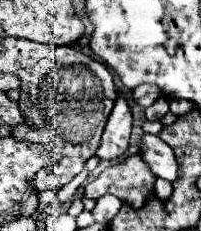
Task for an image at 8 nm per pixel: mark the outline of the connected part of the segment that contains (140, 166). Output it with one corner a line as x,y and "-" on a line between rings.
134,154
124,162
102,170
98,178
86,184
84,196
98,200
104,194
114,194
122,200
122,204
138,210
154,194
154,182
156,176
150,172
150,168
146,168
142,156

